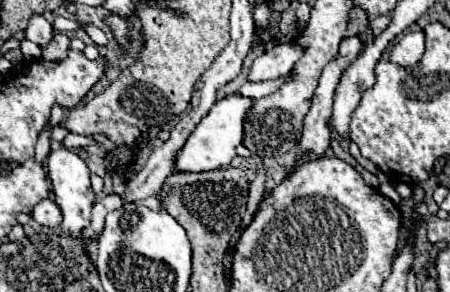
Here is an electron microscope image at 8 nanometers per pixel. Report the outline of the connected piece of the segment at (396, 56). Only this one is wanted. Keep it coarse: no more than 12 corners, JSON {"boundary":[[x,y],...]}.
{"boundary":[[408,32],[390,62],[410,68],[424,54],[424,32]]}

